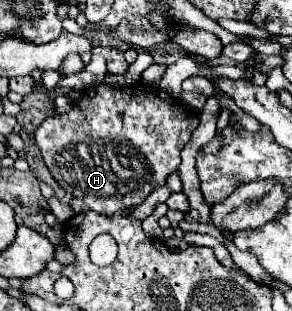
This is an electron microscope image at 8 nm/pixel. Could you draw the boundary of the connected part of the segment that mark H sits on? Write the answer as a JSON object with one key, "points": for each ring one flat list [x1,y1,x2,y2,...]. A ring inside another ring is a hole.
{"points":[[145,82,131,86,99,84,83,90,69,114,47,118,35,132,35,140,51,176,67,194,83,200,97,214,115,214,139,206,155,188,167,182,167,176,179,168,179,154,197,124,197,114,191,114,181,100,157,86]]}

